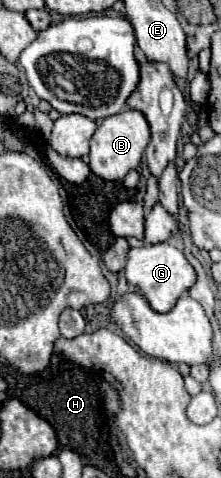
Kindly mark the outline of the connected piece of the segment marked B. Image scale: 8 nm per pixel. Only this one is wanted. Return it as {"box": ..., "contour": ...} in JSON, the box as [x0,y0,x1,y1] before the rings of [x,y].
{"box":[90,109,150,181],"contour":[[[126,109],[122,113],[110,115],[98,123],[98,129],[90,139],[90,169],[94,175],[106,181],[118,181],[130,169],[138,167],[148,143],[150,143],[150,125],[142,115],[142,111]]]}

